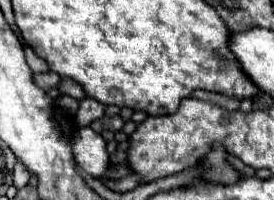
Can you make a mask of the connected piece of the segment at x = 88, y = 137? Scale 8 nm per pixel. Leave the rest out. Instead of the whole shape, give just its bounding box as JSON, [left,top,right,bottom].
[72,127,108,177]

